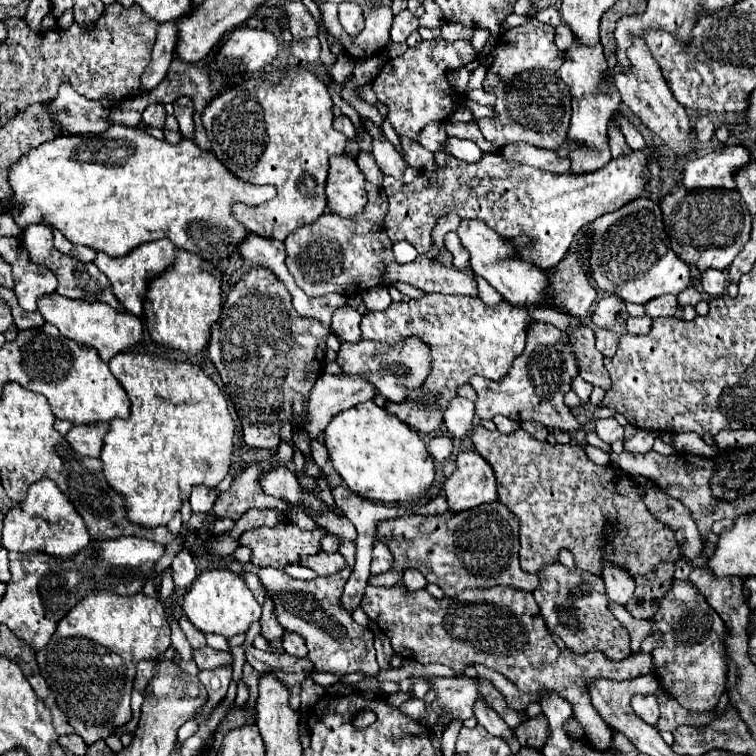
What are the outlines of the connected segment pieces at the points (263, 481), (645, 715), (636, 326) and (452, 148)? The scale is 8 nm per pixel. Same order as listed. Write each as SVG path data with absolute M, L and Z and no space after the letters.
M275 466L273 470L263 472L261 478L259 478L259 486L263 488L265 494L275 496L275 498L283 498L291 506L301 504L303 508L309 508L313 512L329 510L321 500L317 500L311 492L307 492L301 486L297 476L287 466Z
M633 696L631 706L635 710L635 714L647 722L647 724L655 724L659 718L659 706L657 706L657 698L655 696Z
M649 316L643 318L627 318L627 332L629 334L649 334L653 320Z
M449 138L445 152L449 152L451 156L455 156L463 162L469 162L469 164L481 160L481 156L483 156L483 152L479 150L479 146L473 140L463 140L463 138Z

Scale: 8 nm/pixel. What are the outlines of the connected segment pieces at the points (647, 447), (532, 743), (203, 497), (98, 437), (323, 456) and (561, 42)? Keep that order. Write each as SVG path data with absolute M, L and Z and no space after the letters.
M638 430L636 435L625 440L624 449L633 454L644 454L652 450L657 432L651 430Z
M541 714L537 718L529 718L527 722L523 722L515 728L515 736L517 736L519 744L527 746L527 748L535 748L535 750L541 750L545 746L547 734L549 734L549 730L547 730L545 714Z
M193 486L193 492L191 492L191 508L195 514L205 514L207 510L211 510L211 506L215 504L219 496L219 490L217 488L209 488L209 486Z
M97 422L97 424L83 424L83 426L73 426L67 432L67 442L71 444L73 450L77 450L83 456L91 456L91 458L99 458L101 446L103 446L103 438L109 430L107 422Z
M311 440L311 456L313 456L313 460L315 460L315 464L317 464L319 468L329 468L329 466L327 466L327 462L329 462L329 458L327 458L327 448L323 446L321 440Z
M559 24L555 28L555 44L559 50L567 50L571 46L571 30L567 30L567 26Z

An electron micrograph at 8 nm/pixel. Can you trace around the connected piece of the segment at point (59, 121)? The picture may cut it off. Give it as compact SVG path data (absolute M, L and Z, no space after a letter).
M71 86L59 88L59 96L49 104L49 112L61 134L101 134L111 128L111 108L75 94Z

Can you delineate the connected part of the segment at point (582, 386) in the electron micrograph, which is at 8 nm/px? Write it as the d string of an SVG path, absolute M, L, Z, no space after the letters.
M575 376L573 382L571 382L571 390L581 398L581 402L587 402L587 400L589 400L591 388L593 388L593 386L591 386L589 382L585 382L583 378L579 378L579 376Z

